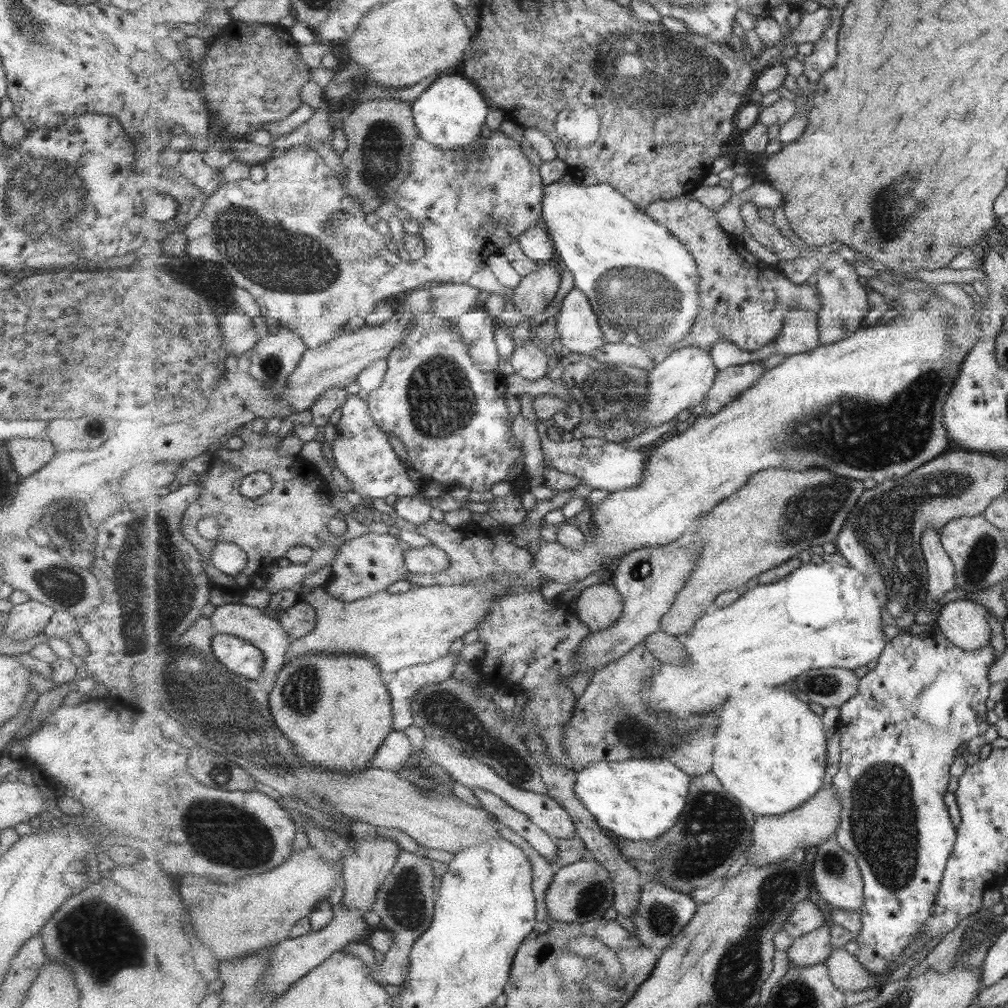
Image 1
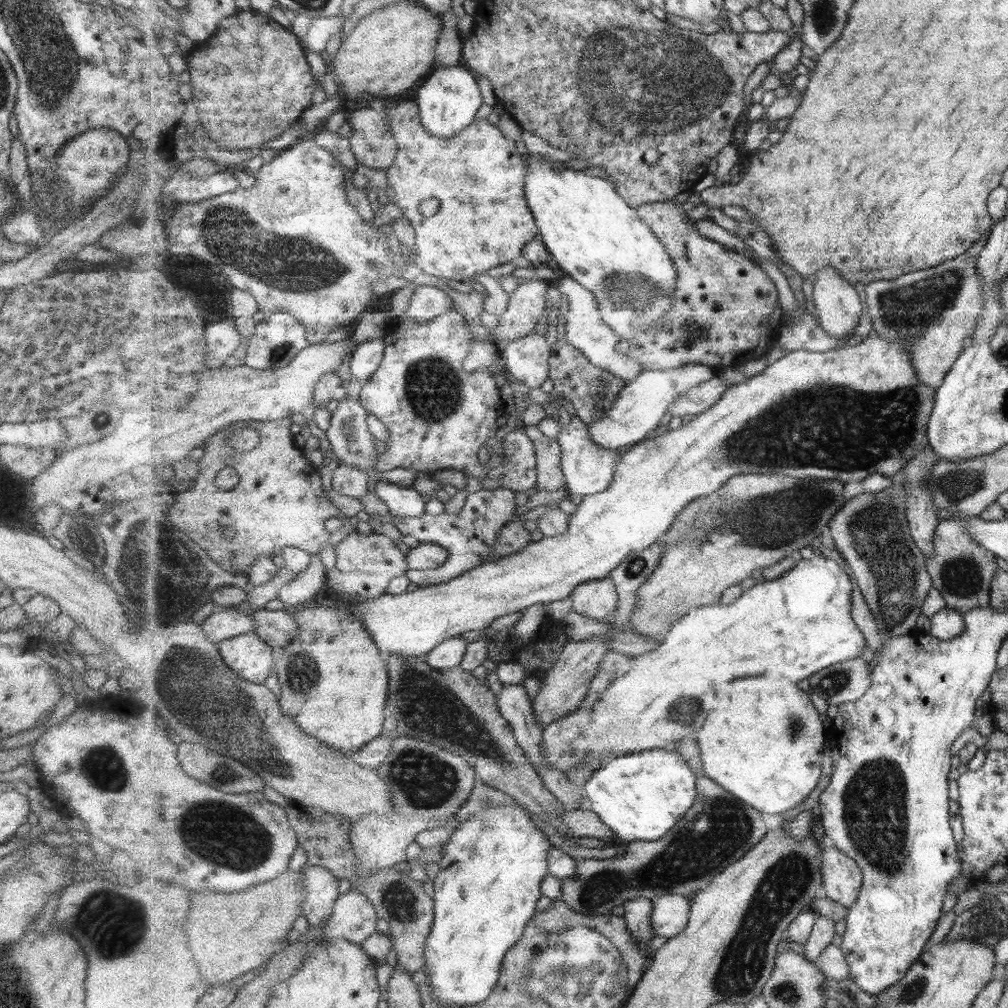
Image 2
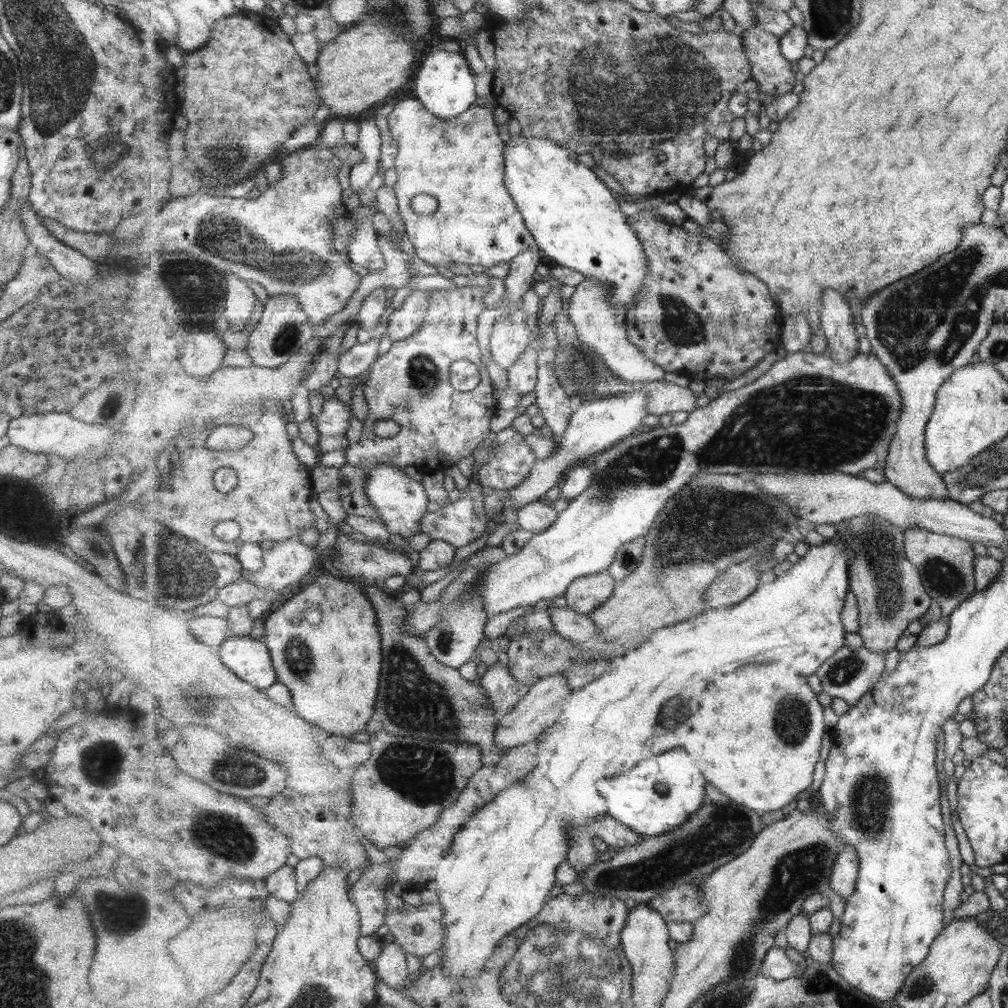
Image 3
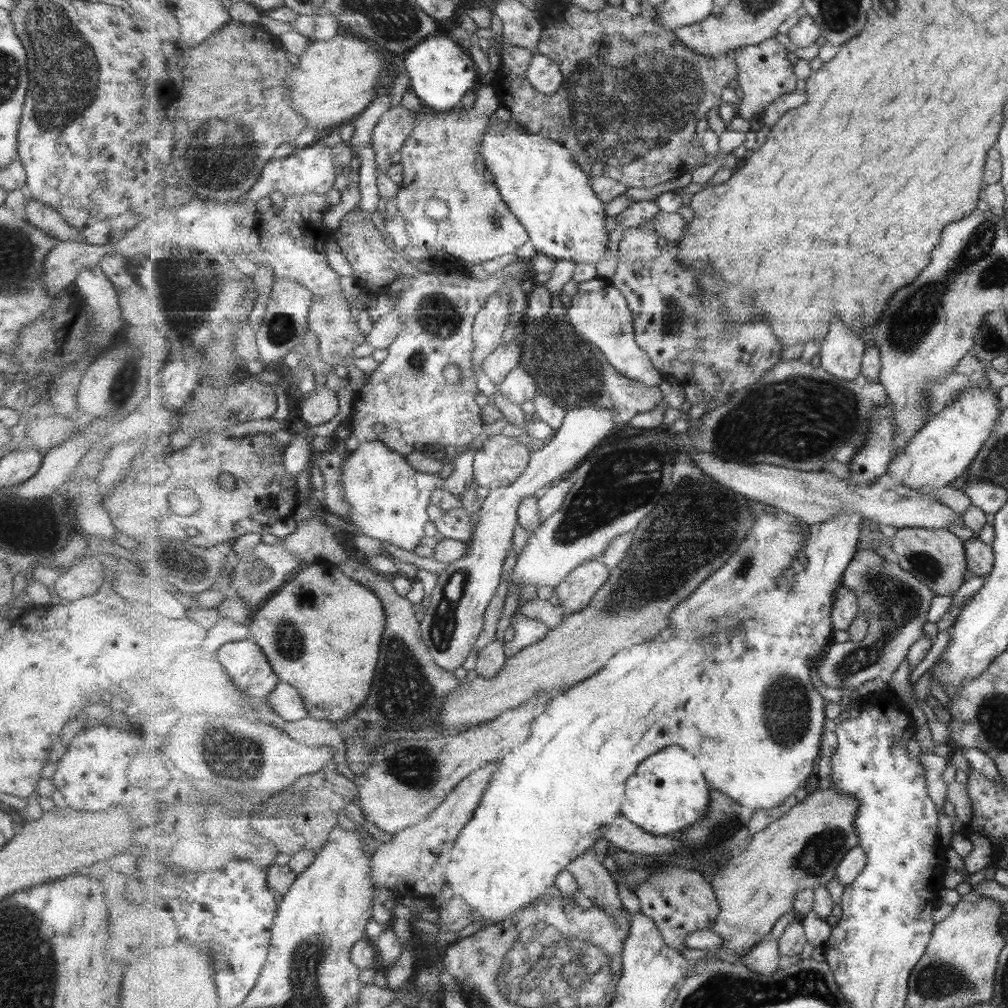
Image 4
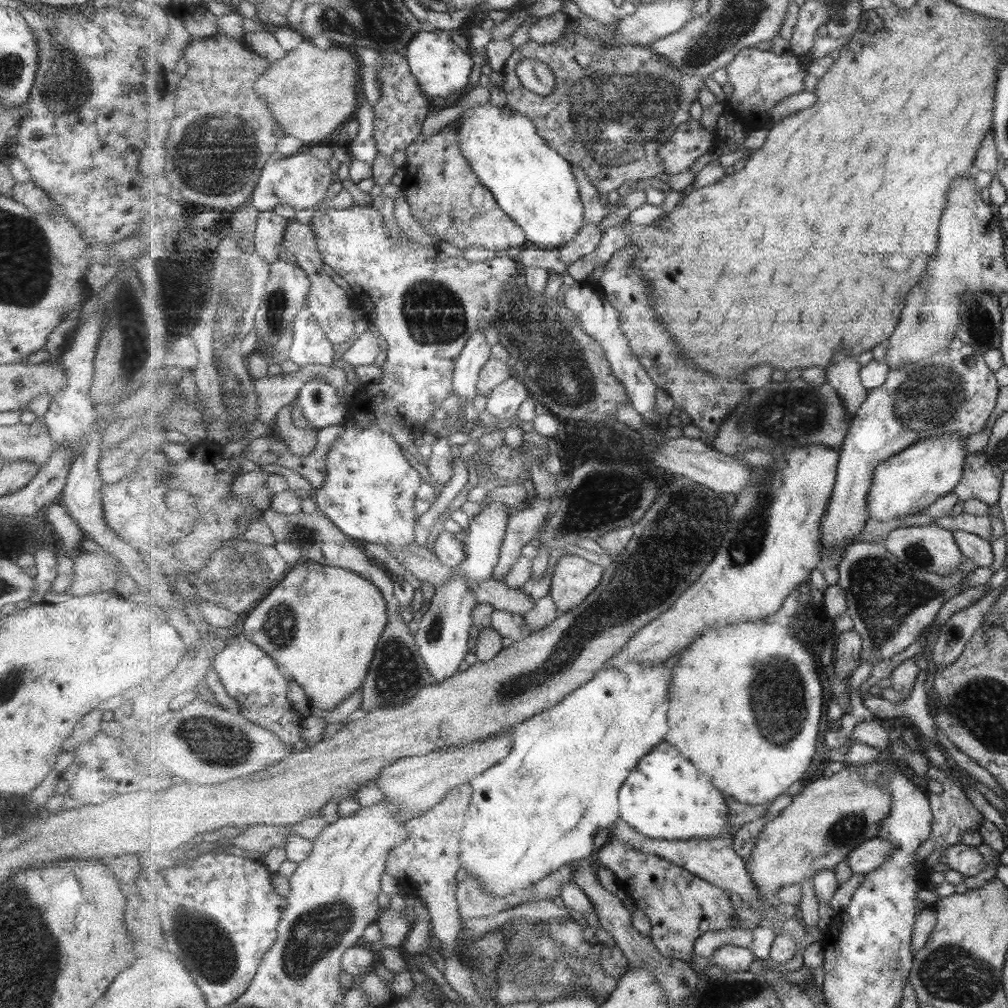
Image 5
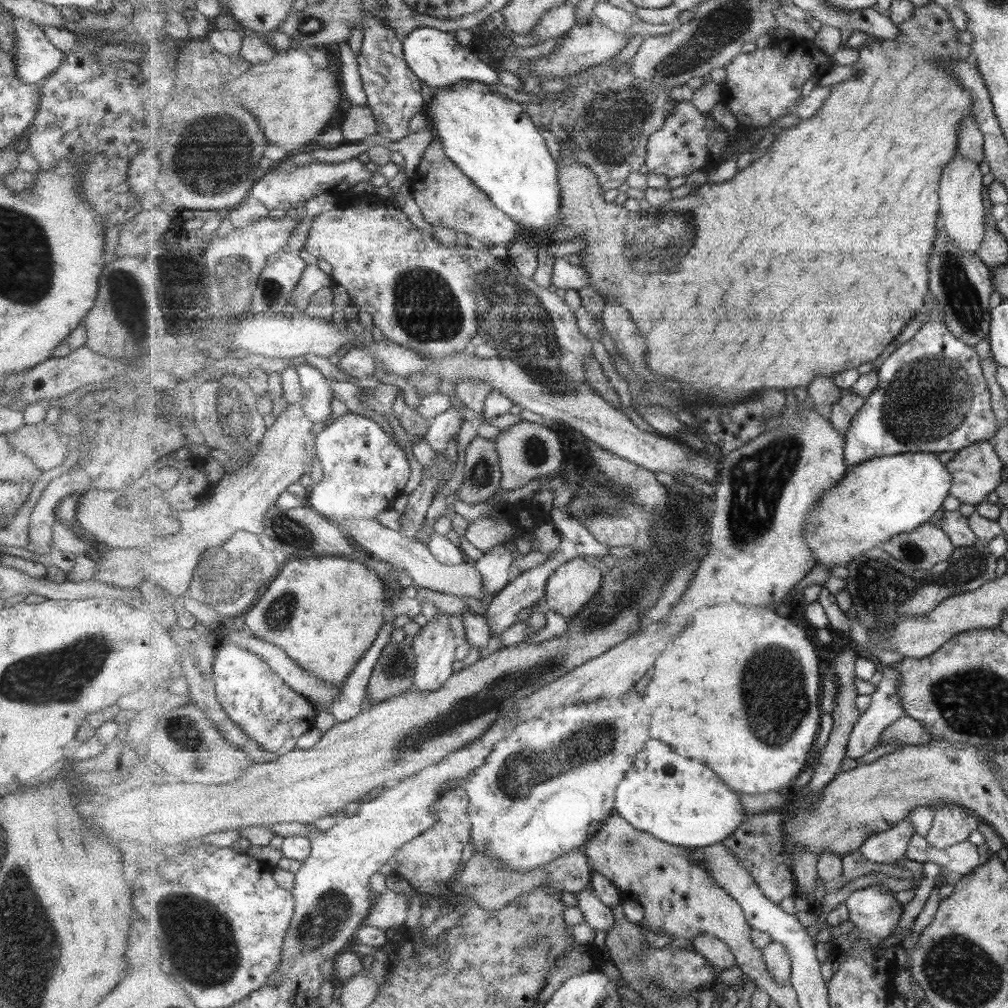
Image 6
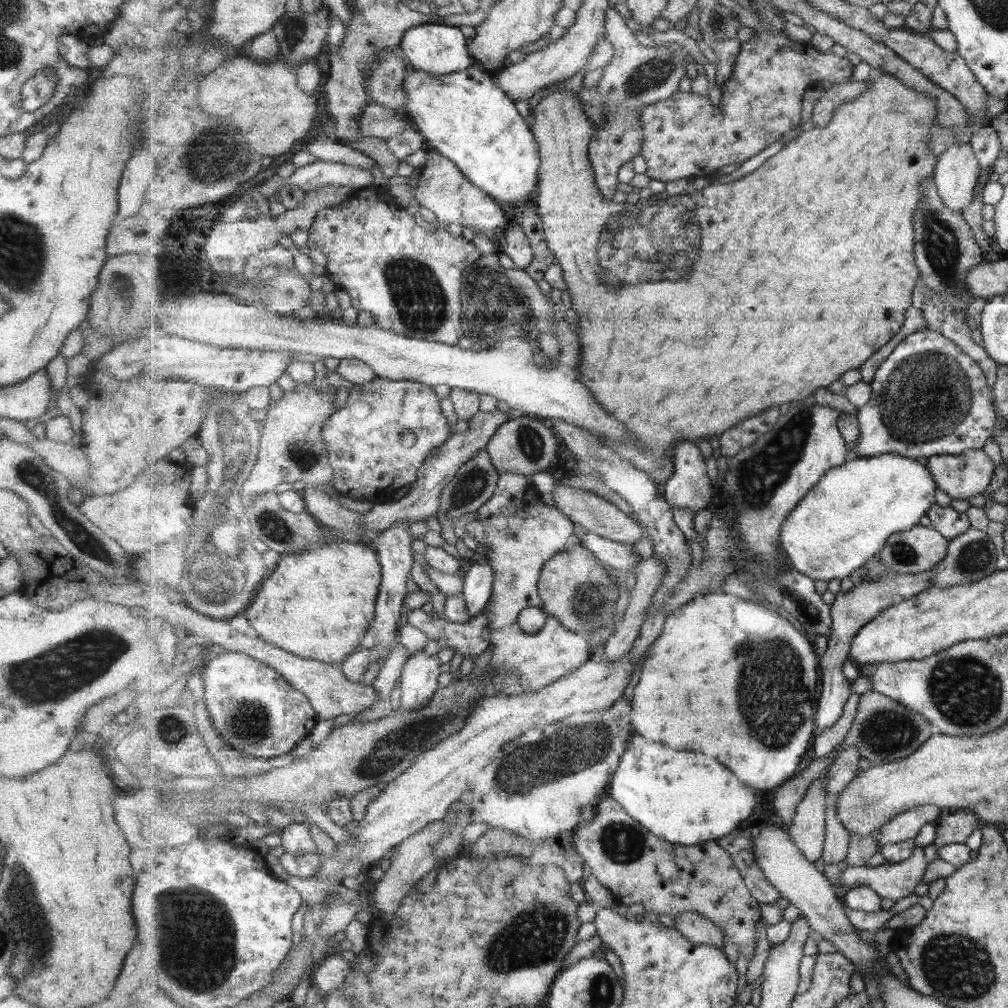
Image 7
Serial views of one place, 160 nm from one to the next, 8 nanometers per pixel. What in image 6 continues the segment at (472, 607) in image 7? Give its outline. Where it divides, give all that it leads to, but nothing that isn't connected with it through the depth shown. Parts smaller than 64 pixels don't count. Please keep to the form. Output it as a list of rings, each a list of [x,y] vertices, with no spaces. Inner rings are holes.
[[[499,544],[476,561],[475,565],[481,573],[485,592],[496,595],[509,584],[509,570],[513,568],[516,555],[516,552],[511,552],[504,544]]]

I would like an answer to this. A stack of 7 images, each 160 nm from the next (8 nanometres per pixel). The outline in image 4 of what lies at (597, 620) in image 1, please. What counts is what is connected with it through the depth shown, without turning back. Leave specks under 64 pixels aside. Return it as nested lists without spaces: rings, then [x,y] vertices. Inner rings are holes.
[[[602,560],[577,565],[556,588],[559,601],[575,612],[587,609],[596,592],[608,581],[610,573],[611,569]]]

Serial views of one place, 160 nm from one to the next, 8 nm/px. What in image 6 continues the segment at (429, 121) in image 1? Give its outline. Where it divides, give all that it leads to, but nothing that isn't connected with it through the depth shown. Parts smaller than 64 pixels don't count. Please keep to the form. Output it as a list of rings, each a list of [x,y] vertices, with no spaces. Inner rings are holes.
[[[416,28],[404,39],[406,58],[409,68],[426,84],[436,89],[454,85],[464,80],[478,80],[485,84],[499,84],[499,72],[487,65],[481,52],[459,44],[452,33],[435,28]]]

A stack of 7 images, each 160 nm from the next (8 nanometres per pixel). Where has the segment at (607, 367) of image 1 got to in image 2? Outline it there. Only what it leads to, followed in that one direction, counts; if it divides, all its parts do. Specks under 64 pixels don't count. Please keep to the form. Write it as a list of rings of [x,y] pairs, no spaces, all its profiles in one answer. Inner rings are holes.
[[[567,338],[556,341],[551,351],[552,357],[549,358],[550,379],[554,383],[554,396],[558,399],[571,401],[576,415],[587,426],[593,426],[601,418],[607,417],[608,412],[617,404],[617,400],[629,382],[623,381],[613,373],[589,362],[587,356],[576,346],[573,346]]]

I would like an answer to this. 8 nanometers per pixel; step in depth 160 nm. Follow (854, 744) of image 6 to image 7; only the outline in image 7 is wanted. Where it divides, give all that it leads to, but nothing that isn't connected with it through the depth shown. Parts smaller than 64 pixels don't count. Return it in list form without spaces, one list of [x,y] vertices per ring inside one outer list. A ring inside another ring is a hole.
[[[850,746],[838,754],[826,780],[827,792],[833,800],[844,792],[859,774],[859,760],[861,760],[861,755],[856,746]]]

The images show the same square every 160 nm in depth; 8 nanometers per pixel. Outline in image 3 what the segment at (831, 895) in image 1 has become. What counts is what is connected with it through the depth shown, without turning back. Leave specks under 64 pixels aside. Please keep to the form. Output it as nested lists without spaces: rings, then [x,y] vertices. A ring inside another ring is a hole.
[[[846,846],[837,861],[832,866],[832,885],[833,892],[840,894],[848,903],[853,893],[856,893],[857,882],[860,874],[860,859],[857,852]]]

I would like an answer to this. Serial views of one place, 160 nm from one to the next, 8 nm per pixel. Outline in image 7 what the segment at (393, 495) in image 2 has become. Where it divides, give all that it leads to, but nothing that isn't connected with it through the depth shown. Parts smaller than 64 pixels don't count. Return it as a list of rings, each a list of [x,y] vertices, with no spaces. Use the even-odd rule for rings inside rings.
[[[378,377],[363,385],[363,388],[350,390],[346,405],[330,416],[324,425],[324,442],[330,452],[330,465],[334,470],[331,484],[332,494],[367,501],[373,506],[393,501],[393,495],[408,484],[417,480],[420,468],[425,464],[434,449],[444,445],[450,437],[447,416],[439,406],[435,388],[411,381],[393,381]]]

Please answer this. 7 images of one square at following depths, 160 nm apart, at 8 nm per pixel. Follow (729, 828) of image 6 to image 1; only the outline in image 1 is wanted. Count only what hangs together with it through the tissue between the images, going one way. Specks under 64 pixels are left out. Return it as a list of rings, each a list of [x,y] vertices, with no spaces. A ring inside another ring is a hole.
[[[668,760],[595,761],[578,773],[578,797],[611,835],[631,841],[654,842],[669,832],[685,810],[692,777]]]

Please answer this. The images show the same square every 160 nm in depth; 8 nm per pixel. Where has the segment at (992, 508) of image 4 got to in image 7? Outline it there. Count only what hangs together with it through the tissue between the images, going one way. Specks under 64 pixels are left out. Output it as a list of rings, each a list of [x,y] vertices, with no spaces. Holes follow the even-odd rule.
[[[982,449],[928,457],[926,466],[932,471],[941,492],[953,500],[967,500],[983,493],[994,469],[993,462]]]

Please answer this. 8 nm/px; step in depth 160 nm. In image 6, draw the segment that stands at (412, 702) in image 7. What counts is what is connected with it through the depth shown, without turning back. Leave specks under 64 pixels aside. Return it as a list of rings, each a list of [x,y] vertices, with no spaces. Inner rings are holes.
[[[439,610],[434,620],[422,622],[422,631],[413,641],[418,664],[415,689],[439,690],[455,674],[453,662],[461,641],[451,631],[451,615]]]

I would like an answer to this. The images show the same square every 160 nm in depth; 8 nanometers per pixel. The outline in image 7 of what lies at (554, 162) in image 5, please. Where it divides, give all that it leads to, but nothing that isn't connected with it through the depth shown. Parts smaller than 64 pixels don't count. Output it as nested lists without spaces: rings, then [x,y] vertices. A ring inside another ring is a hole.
[[[473,66],[471,69],[462,70],[461,72],[453,74],[431,74],[413,68],[411,72],[406,74],[405,80],[404,89],[408,97],[404,115],[423,136],[425,147],[429,146],[432,149],[436,149],[447,158],[450,158],[473,184],[476,184],[487,192],[487,194],[492,195],[492,197],[496,199],[496,202],[500,203],[501,206],[505,207],[508,211],[510,209],[514,210],[514,208],[519,205],[535,204],[540,184],[540,143],[537,142],[536,135],[533,134],[531,121],[527,117],[523,117],[519,114],[519,110],[517,110],[517,106],[515,106],[512,98],[498,85],[495,74],[486,72],[486,70],[480,66]]]

